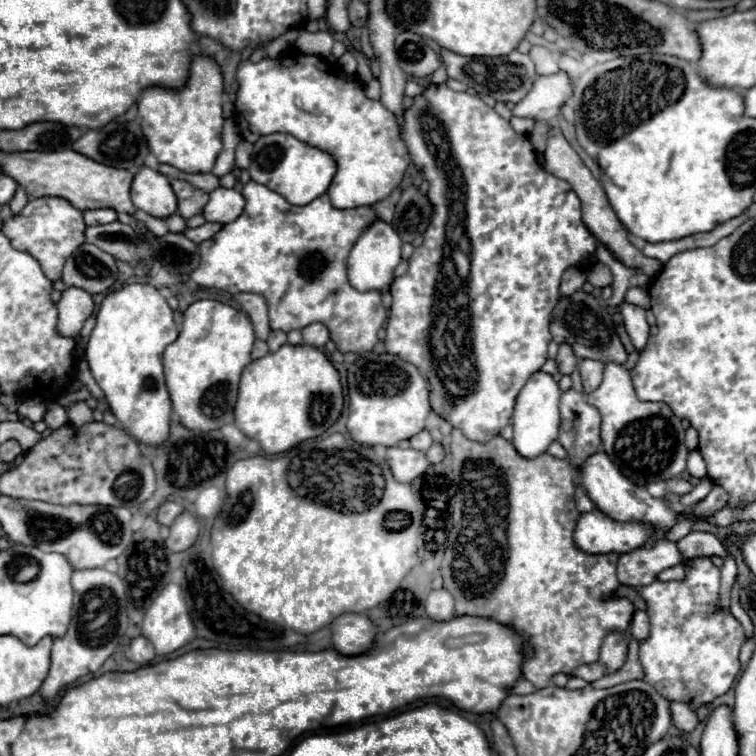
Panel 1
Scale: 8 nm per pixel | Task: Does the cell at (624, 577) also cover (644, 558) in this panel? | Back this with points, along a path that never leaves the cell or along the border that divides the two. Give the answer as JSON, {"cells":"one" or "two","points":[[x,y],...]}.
{"cells":"one","points":[[637,578],[633,558],[644,555]]}

